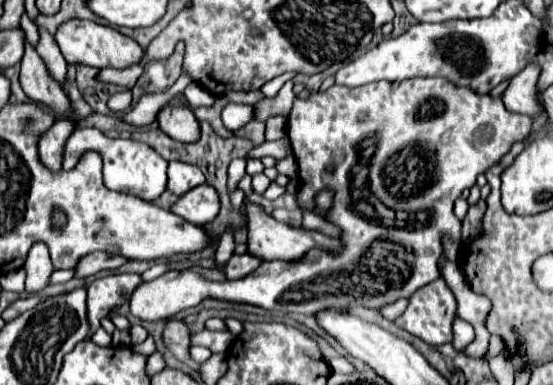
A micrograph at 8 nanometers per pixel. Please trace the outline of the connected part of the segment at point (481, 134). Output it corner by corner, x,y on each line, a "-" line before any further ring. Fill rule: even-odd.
416,77
394,83
376,81
364,87
332,85
324,93
312,93
308,99
296,99
288,115
288,137
290,143
294,139
294,155
300,167
296,201
300,207
312,209
318,191
334,189
334,207
328,213
328,219
344,231
342,241
348,251
344,251
340,259
328,259
328,255
312,251
312,255
300,263
260,263
254,273
238,281
210,281
194,271
168,271
150,283
138,285
130,299
130,311
144,321
158,321
192,309
204,299
220,299
268,311
314,315
324,307
344,307
348,311
352,305
362,305
380,309
402,297
410,297
416,289
440,277
438,259
442,255
442,235
446,233
456,241
460,239
460,219
452,211
456,197
460,197
464,189
470,189
480,173
486,173
486,169
496,165
514,143
526,141
530,129
532,117
508,111
502,97
480,95
470,87
458,87
442,77
-
358,183
364,183
364,187
388,209
412,215
408,217
408,227
384,227
356,215
350,197
354,189
358,189

